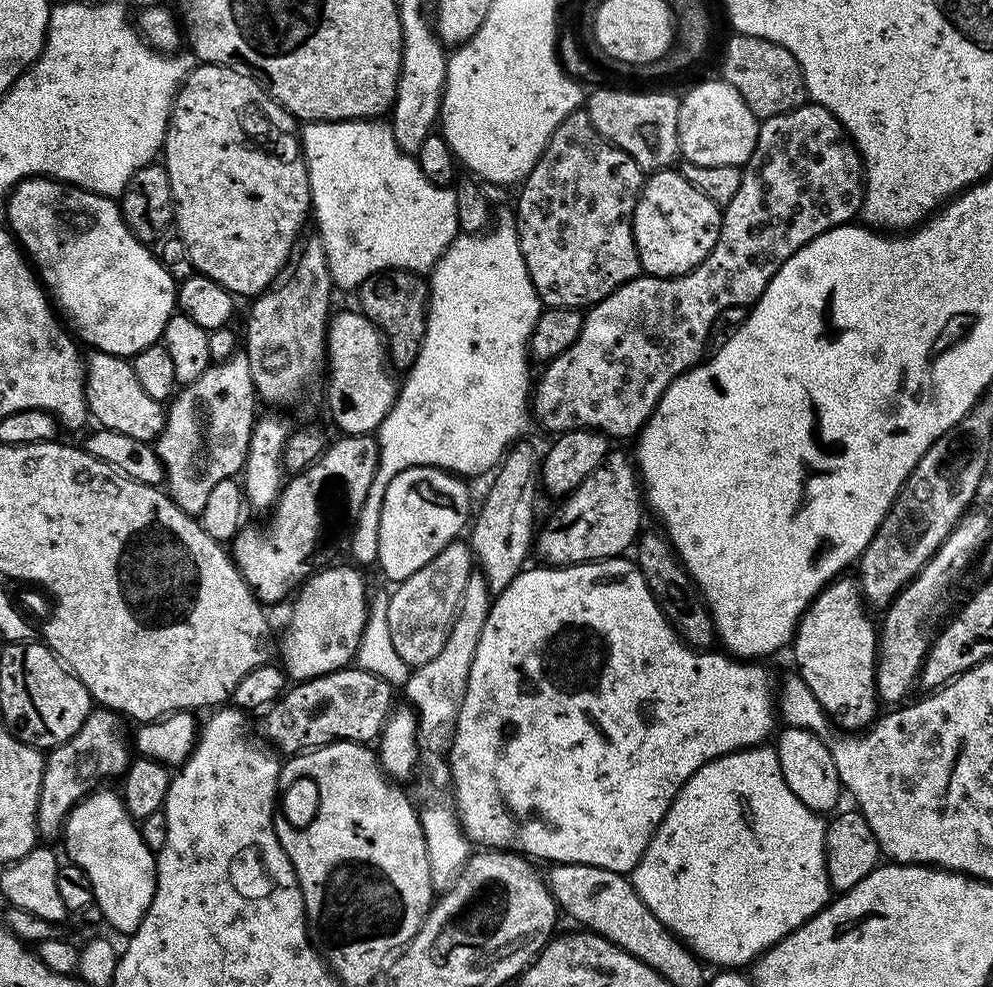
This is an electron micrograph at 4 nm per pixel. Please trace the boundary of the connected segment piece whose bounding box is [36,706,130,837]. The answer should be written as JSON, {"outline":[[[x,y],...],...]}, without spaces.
{"outline":[[[93,707],[92,712],[82,722],[82,730],[74,734],[62,746],[51,749],[47,753],[42,774],[42,790],[38,798],[38,814],[36,815],[36,831],[41,837],[61,835],[69,812],[90,792],[99,789],[105,782],[123,777],[128,770],[130,740],[124,737],[125,721],[111,708]]]}

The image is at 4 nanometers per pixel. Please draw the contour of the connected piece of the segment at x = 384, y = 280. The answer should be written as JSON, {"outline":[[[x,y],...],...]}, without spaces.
{"outline":[[[402,269],[374,273],[358,287],[359,311],[383,337],[387,359],[393,369],[407,370],[418,358],[428,321],[428,280],[419,272]]]}

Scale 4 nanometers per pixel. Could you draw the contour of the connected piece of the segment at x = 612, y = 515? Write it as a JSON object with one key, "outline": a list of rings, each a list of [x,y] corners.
{"outline":[[[609,451],[608,457],[579,484],[568,496],[563,497],[560,509],[544,524],[544,529],[534,536],[534,548],[545,556],[552,566],[569,564],[590,564],[594,560],[611,560],[625,555],[624,552],[637,543],[641,535],[640,504],[642,508],[642,485],[638,479],[638,469],[633,457],[624,452]]]}

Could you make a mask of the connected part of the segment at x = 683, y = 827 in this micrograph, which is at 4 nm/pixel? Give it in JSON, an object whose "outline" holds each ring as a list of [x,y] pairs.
{"outline":[[[757,746],[754,748],[741,748],[739,752],[731,752],[720,756],[716,760],[708,760],[701,766],[684,785],[680,793],[674,798],[670,810],[662,818],[658,830],[653,834],[652,840],[646,846],[638,866],[632,869],[630,879],[636,887],[636,893],[646,902],[646,906],[670,931],[679,936],[685,945],[705,965],[717,964],[720,970],[740,970],[751,965],[763,952],[770,951],[778,942],[789,936],[794,930],[802,927],[807,920],[818,915],[830,903],[830,885],[828,871],[824,861],[824,829],[825,821],[821,813],[811,812],[786,786],[786,778],[782,778],[782,766],[776,757],[776,749],[772,746]]]}

